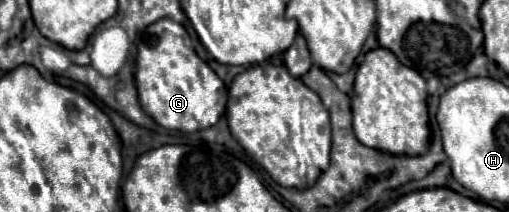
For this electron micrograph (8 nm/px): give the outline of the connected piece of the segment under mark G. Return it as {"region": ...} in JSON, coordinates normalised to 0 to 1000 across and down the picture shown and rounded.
{"region":[[[334,85],[293,123],[273,189],[265,396],[277,509],[320,604],[383,623],[418,594],[446,491],[446,415],[434,368],[387,264],[363,132]]]}

